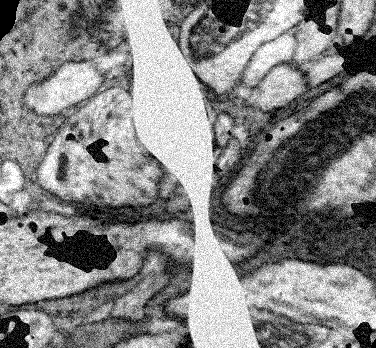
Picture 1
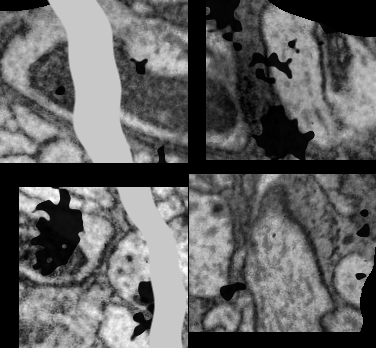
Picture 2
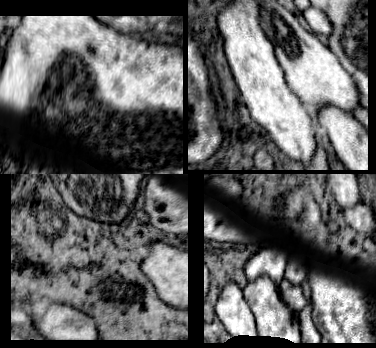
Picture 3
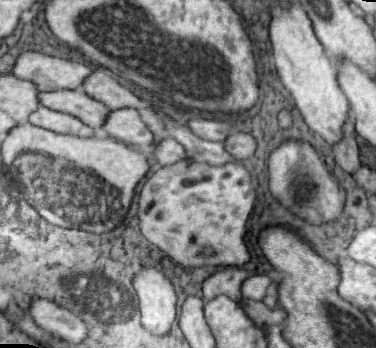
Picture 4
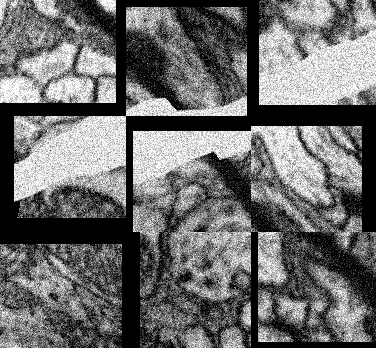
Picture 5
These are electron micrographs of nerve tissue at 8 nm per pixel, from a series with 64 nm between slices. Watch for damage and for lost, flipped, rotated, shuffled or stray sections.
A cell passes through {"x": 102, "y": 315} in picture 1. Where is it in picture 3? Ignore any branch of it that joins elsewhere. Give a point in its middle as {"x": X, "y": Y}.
{"x": 358, "y": 217}

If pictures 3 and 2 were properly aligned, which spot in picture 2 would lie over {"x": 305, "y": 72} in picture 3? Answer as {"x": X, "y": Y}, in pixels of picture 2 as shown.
{"x": 348, "y": 75}

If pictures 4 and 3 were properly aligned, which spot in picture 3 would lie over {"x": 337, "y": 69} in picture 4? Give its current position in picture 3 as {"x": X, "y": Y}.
{"x": 305, "y": 94}

